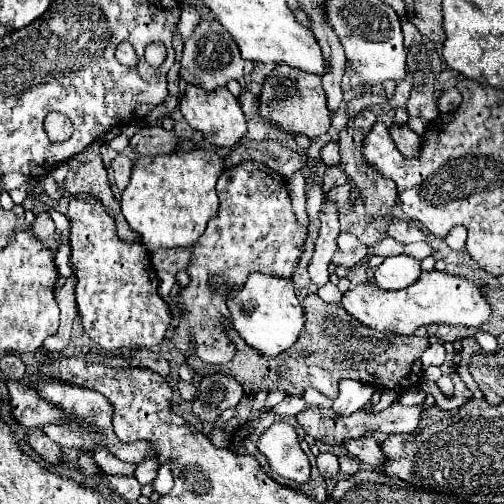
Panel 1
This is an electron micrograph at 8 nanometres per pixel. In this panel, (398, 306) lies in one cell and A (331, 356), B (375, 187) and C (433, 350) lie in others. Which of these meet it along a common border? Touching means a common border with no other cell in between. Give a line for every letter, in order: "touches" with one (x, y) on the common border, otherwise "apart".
A: touches (381, 331)
B: apart
C: apart

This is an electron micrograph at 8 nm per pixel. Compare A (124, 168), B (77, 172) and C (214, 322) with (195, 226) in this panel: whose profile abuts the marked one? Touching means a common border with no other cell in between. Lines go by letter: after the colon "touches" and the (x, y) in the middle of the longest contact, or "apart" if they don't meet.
A: touches (129, 176)
B: touches (128, 223)
C: touches (217, 210)

